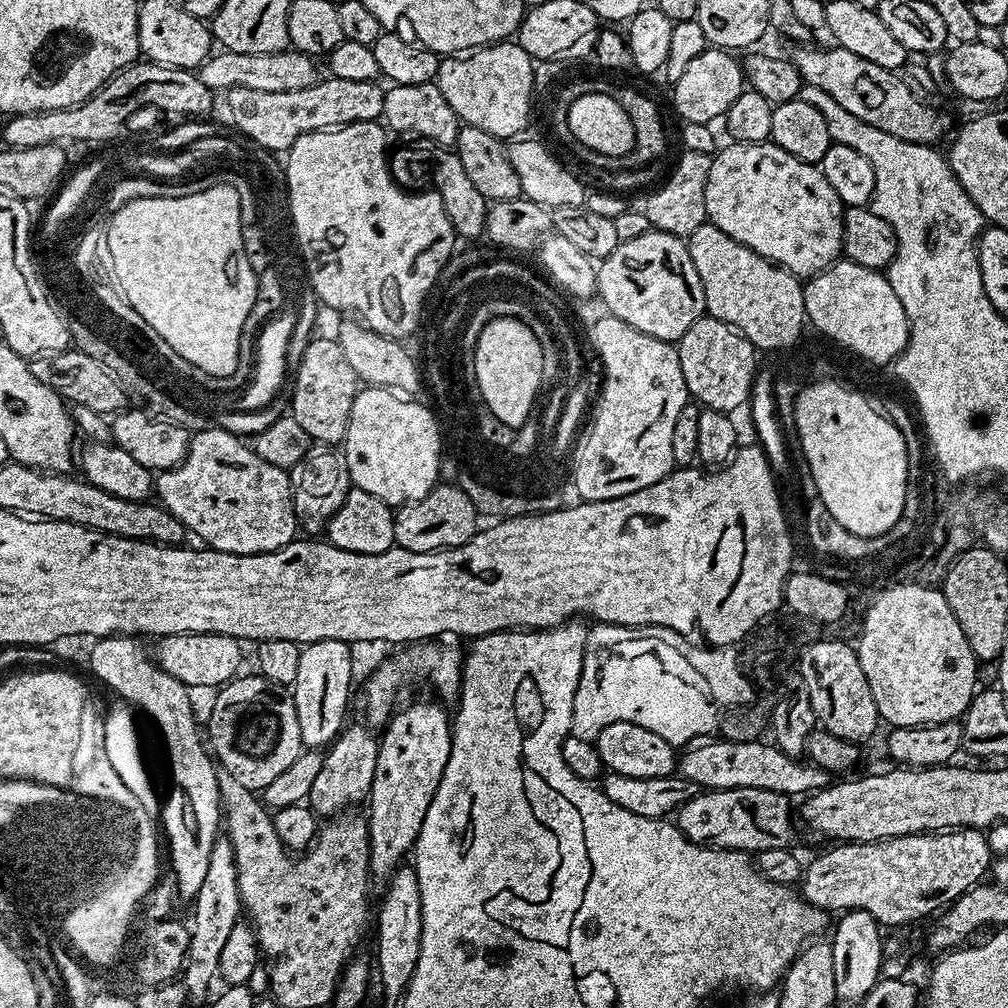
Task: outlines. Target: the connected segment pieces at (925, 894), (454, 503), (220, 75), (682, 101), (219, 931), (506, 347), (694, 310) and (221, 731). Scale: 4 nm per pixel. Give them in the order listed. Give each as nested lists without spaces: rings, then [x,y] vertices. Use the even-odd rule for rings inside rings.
[[[953,828],[946,832],[919,832],[909,836],[895,836],[889,840],[871,842],[840,842],[828,846],[821,856],[807,861],[798,885],[804,901],[829,914],[843,914],[862,910],[870,914],[888,930],[900,930],[903,924],[912,924],[931,912],[939,913],[958,899],[963,892],[969,892],[985,879],[994,859],[988,837],[978,828]]]
[[[437,483],[426,498],[415,504],[403,505],[395,513],[394,538],[396,544],[411,552],[440,552],[444,548],[457,548],[478,531],[478,513],[466,494],[455,483]]]
[[[227,50],[217,51],[208,57],[198,69],[200,81],[213,90],[227,90],[246,86],[246,90],[306,90],[321,79],[322,72],[316,69],[317,61],[304,52],[285,50],[274,54],[238,54]]]
[[[709,46],[704,49],[698,58],[686,66],[686,71],[682,73],[682,78],[678,78],[671,85],[672,104],[676,107],[676,112],[681,116],[681,121],[689,124],[711,125],[712,120],[719,121],[724,113],[730,110],[734,98],[746,90],[746,72],[735,60],[731,51]]]
[[[227,838],[217,839],[212,845],[202,890],[198,890],[191,904],[192,922],[190,921],[188,956],[182,973],[182,981],[184,980],[182,988],[189,1001],[202,999],[207,994],[212,979],[214,981],[217,979],[226,938],[242,916],[234,850]]]
[[[500,315],[480,331],[473,354],[478,390],[494,417],[509,430],[517,430],[533,415],[536,395],[542,392],[543,354],[532,324],[514,316]]]
[[[655,230],[642,238],[622,240],[619,246],[599,261],[596,291],[611,315],[659,340],[679,342],[695,320],[705,315],[702,282],[681,237]]]
[[[237,675],[215,693],[208,712],[207,747],[215,763],[234,782],[262,790],[299,758],[304,743],[298,730],[298,714],[291,695],[265,676]],[[224,767],[224,768],[223,768]]]

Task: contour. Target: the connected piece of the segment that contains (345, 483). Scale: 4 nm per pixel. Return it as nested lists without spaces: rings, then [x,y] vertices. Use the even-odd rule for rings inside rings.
[[[313,443],[302,460],[291,468],[290,479],[297,525],[309,537],[319,537],[327,529],[330,518],[338,514],[342,502],[346,502],[350,481],[343,451],[330,444]]]

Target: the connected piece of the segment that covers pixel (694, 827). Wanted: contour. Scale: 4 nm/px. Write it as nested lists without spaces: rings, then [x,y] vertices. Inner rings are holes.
[[[717,788],[715,790],[704,790],[697,794],[694,798],[690,798],[681,808],[676,809],[674,813],[674,823],[683,836],[690,841],[691,844],[705,844],[707,848],[733,848],[736,852],[746,852],[755,854],[762,850],[770,850],[771,848],[787,848],[793,842],[792,840],[792,816],[794,820],[794,808],[791,808],[789,797],[778,794],[774,790],[758,790],[757,788]]]

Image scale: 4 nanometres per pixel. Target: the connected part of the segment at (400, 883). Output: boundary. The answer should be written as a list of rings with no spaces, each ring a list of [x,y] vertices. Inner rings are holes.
[[[415,867],[397,868],[383,888],[384,897],[376,912],[376,960],[380,963],[380,984],[385,998],[399,1001],[414,974],[422,938],[422,898]]]

